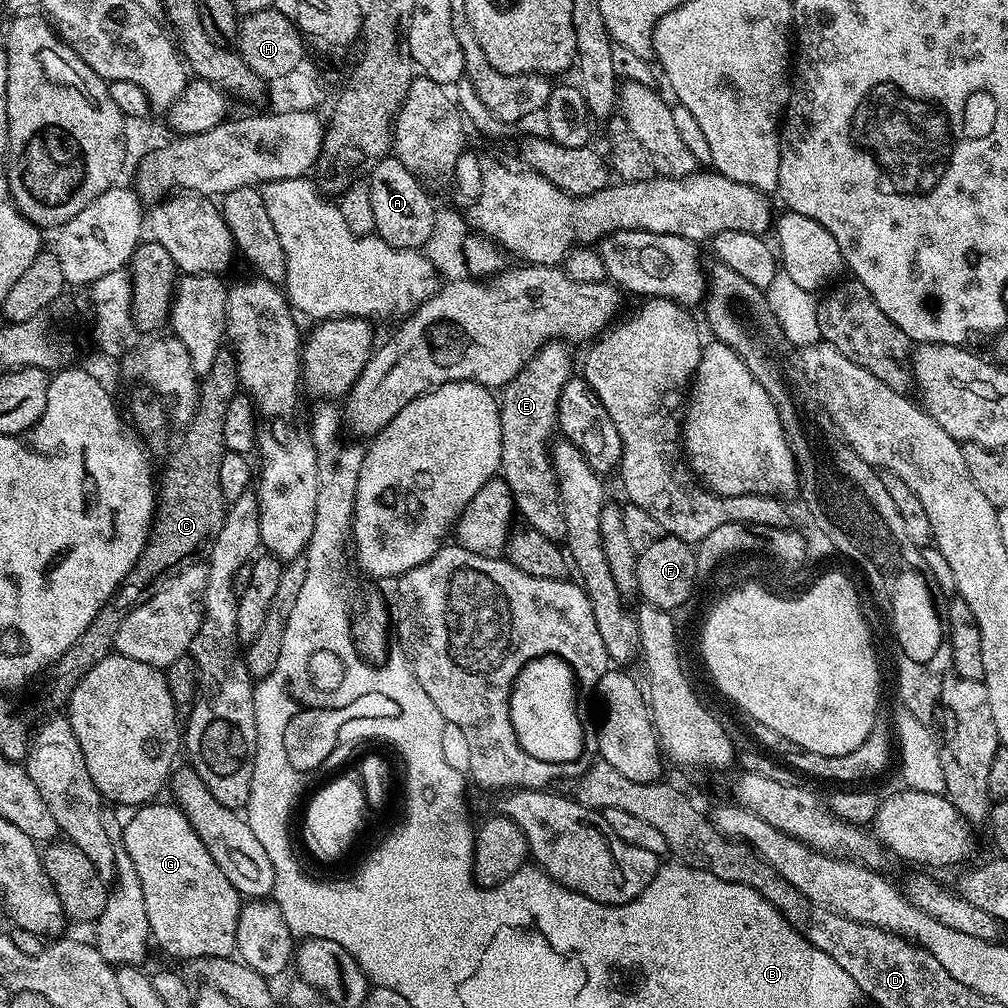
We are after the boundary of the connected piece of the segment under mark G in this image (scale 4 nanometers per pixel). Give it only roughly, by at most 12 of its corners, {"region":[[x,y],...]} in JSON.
{"region":[[175,803],[123,825],[151,939],[177,962],[217,955],[240,891]]}

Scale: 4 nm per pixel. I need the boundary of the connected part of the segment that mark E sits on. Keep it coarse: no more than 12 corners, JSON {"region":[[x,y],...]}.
{"region":[[544,344],[498,400],[501,479],[557,542],[566,518],[550,443],[574,372]]}

